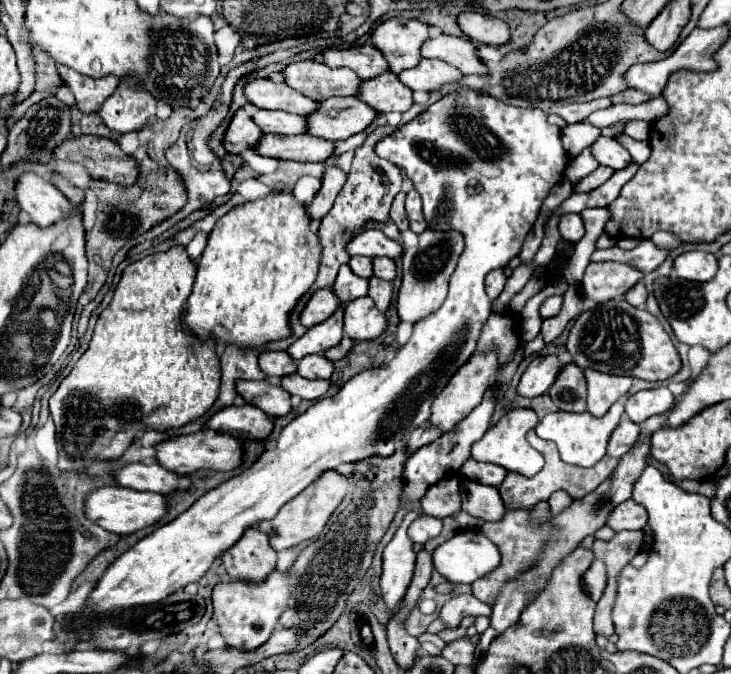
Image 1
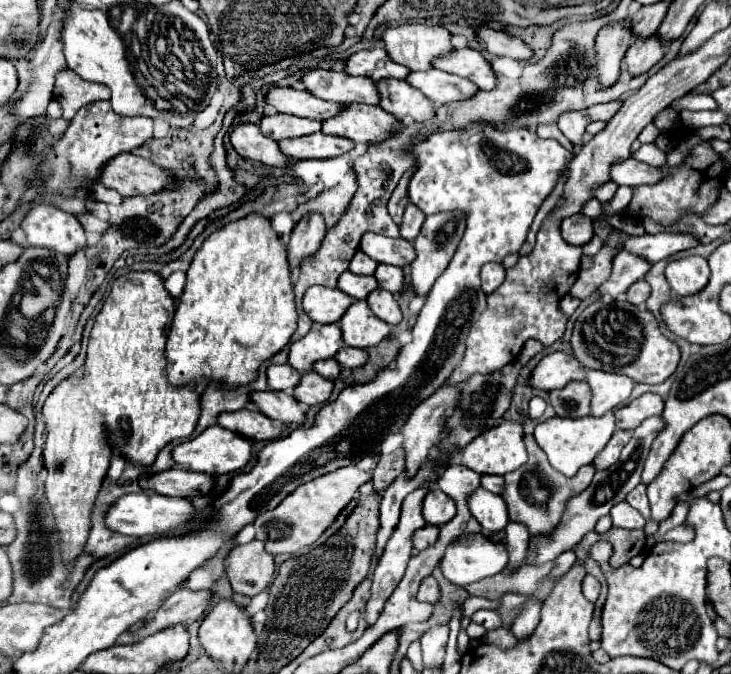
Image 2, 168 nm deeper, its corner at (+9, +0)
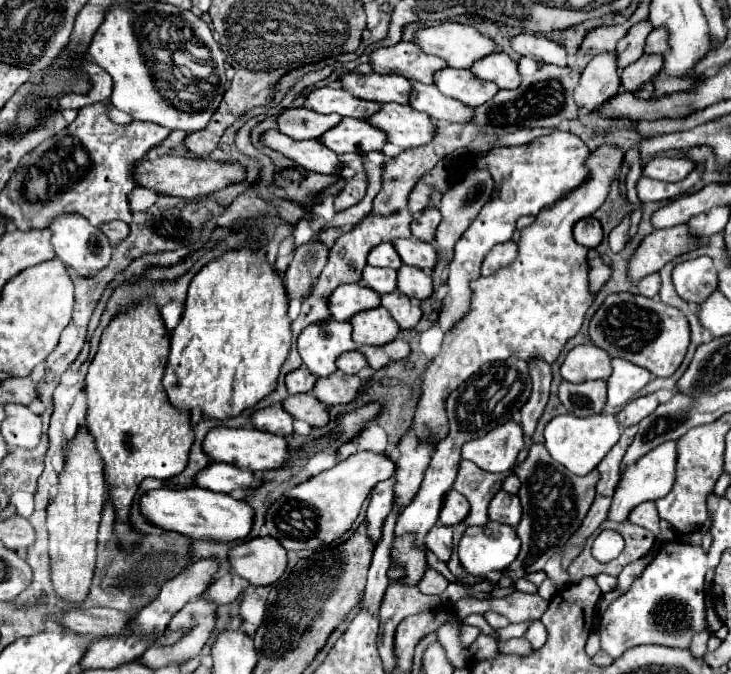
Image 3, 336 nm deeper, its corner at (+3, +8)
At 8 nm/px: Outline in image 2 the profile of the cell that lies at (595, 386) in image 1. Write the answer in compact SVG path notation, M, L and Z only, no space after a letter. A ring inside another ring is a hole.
M587 370L587 384L593 394L591 398L593 416L603 416L605 412L617 408L629 398L633 390L633 380L629 376L609 374L601 370Z

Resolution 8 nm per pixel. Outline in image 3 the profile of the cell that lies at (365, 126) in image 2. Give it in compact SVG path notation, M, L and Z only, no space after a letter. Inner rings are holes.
M383 104L369 122L379 126L387 134L389 142L401 146L403 150L429 144L437 130L427 114L401 104Z

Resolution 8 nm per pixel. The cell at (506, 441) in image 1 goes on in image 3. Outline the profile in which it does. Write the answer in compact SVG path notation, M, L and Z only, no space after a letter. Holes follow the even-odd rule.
M509 420L507 424L491 430L491 434L463 444L461 458L473 462L485 472L507 472L515 464L523 444L521 426Z

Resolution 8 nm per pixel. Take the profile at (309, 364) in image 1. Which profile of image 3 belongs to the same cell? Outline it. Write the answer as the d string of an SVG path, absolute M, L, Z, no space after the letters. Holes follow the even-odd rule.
M347 352L343 356L339 356L337 360L337 368L343 370L345 374L359 374L367 364L367 358L361 354L361 352Z

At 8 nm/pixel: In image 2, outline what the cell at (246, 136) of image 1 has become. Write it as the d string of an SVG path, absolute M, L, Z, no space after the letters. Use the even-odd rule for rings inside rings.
M237 124L231 132L231 146L243 158L257 160L267 166L289 166L289 158L279 150L277 142L263 136L257 124Z

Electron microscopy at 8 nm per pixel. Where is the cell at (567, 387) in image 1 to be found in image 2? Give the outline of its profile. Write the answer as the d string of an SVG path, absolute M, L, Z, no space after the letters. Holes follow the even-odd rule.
M569 382L565 388L551 390L549 402L555 408L557 416L565 418L581 418L589 414L591 390L587 382Z

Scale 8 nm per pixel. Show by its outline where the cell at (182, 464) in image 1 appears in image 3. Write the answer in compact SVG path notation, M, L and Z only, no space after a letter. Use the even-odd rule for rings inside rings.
M213 428L203 442L203 450L215 462L227 462L239 468L249 468L253 472L279 470L279 468L285 468L285 464L289 462L289 450L287 450L285 438L259 432L255 428Z

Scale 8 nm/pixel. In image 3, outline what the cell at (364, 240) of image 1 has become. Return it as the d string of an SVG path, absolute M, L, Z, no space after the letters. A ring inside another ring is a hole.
M399 238L399 240L393 240L393 246L399 252L403 264L407 264L407 266L415 266L415 268L429 272L437 264L437 250L433 244Z

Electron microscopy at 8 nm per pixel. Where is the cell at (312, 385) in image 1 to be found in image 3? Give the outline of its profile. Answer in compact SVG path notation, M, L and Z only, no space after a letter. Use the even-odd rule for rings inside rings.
M337 370L329 378L317 380L313 396L317 400L321 400L325 406L349 404L361 394L363 386L365 386L365 382L359 376L349 376L349 374L345 376L341 370Z

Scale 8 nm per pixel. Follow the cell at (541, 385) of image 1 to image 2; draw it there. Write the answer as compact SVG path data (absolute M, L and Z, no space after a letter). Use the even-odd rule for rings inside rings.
M553 352L543 356L543 360L535 366L529 386L539 390L555 390L563 388L571 380L585 380L585 368L565 352Z

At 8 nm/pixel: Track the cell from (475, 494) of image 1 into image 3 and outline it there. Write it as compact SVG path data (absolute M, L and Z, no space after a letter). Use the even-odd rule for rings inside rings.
M505 490L497 492L489 504L489 518L501 524L517 526L521 520L521 504L515 494L507 494Z

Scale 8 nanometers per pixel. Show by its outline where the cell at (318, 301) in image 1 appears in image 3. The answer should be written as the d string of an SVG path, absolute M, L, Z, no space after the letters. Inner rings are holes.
M343 284L329 298L329 310L333 320L347 322L353 314L381 306L379 294L363 284Z

